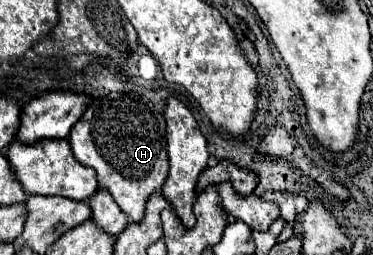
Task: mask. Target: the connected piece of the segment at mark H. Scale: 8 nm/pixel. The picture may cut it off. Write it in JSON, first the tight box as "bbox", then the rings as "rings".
{"bbox":[70,92,168,222],"rings":[[[110,92],[106,96],[98,96],[82,118],[70,130],[70,146],[76,160],[84,166],[90,166],[98,172],[98,186],[106,188],[116,204],[124,210],[124,214],[132,222],[140,222],[144,216],[144,206],[150,194],[158,192],[168,176],[168,154],[166,154],[166,122],[164,114],[154,110],[154,104],[138,94],[124,94],[124,92]]]}

